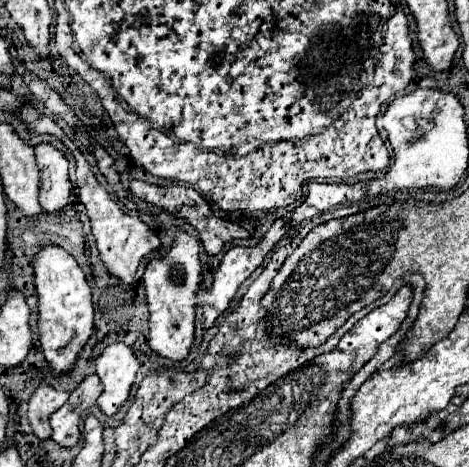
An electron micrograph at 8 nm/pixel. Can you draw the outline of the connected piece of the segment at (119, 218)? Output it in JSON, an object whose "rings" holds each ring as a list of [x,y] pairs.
{"rings":[[[82,155],[76,157],[76,187],[78,187],[80,201],[84,203],[86,213],[90,217],[92,233],[94,233],[94,239],[96,239],[96,245],[98,245],[98,251],[100,251],[100,257],[102,257],[106,269],[112,275],[120,277],[124,283],[134,283],[134,275],[140,265],[140,259],[160,247],[158,235],[146,223],[142,223],[138,217],[126,215],[118,207],[118,203],[112,201],[112,197],[106,193],[106,189],[96,181],[88,161]]]}

